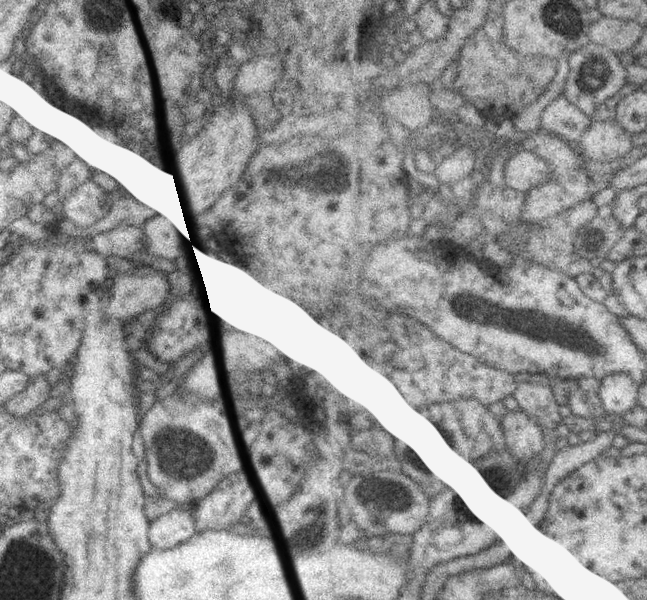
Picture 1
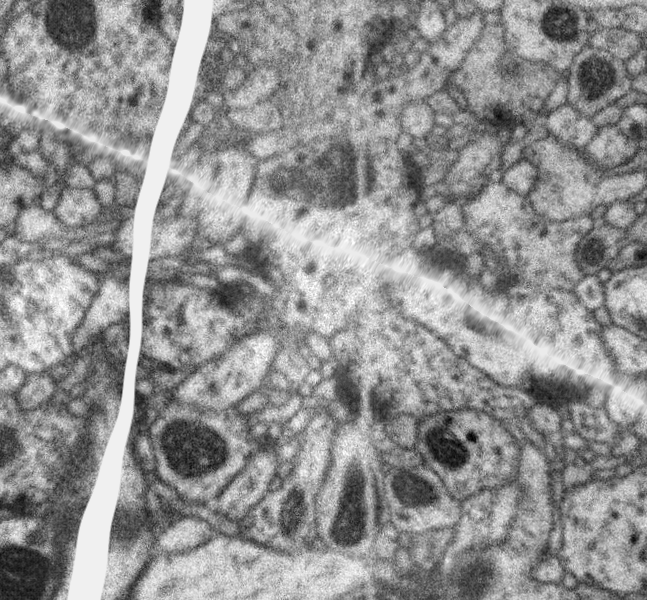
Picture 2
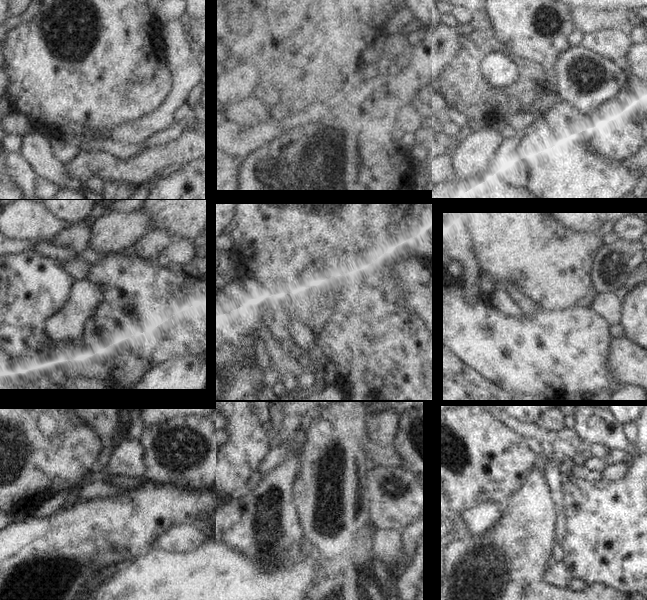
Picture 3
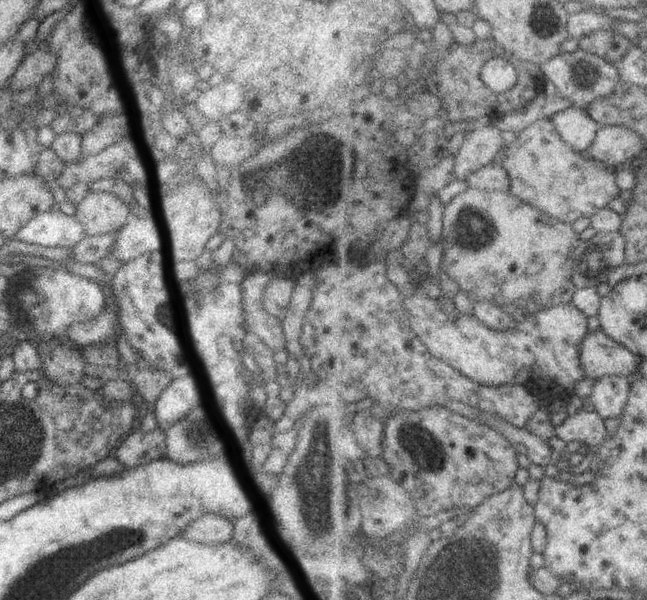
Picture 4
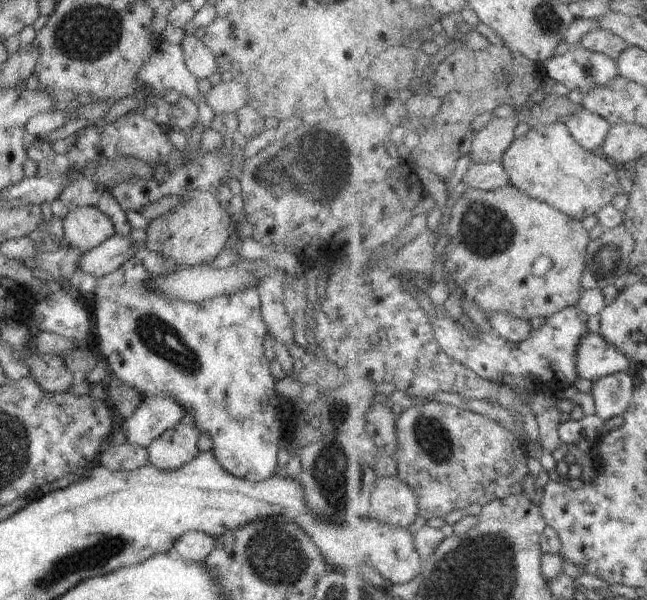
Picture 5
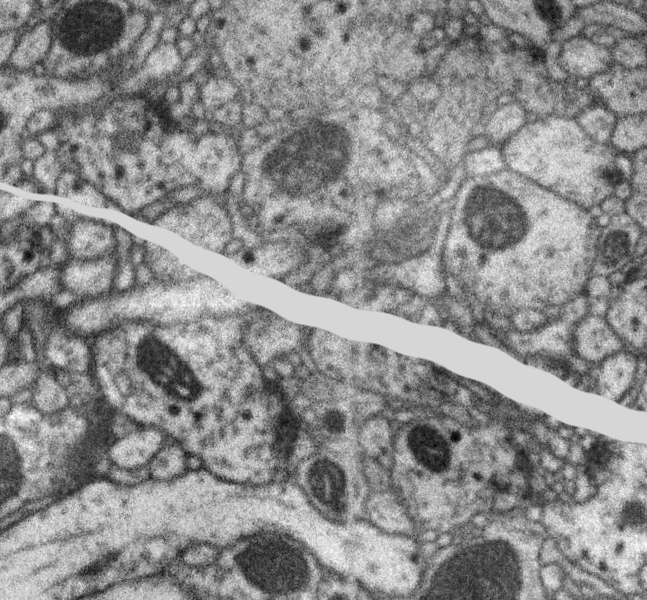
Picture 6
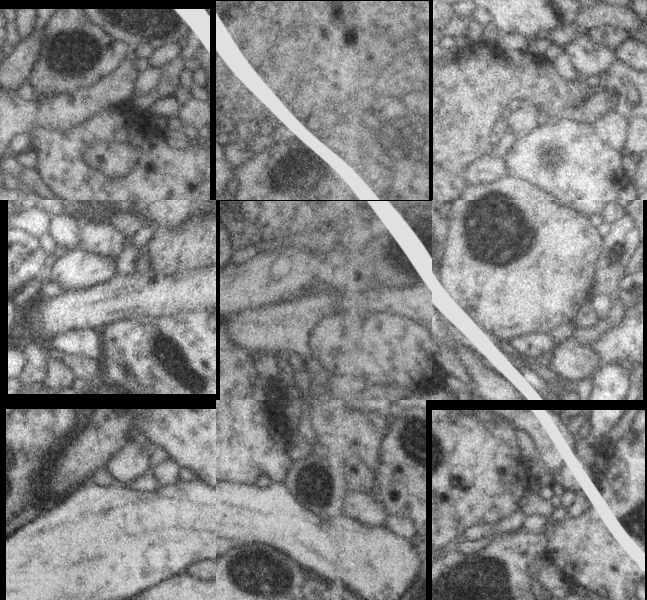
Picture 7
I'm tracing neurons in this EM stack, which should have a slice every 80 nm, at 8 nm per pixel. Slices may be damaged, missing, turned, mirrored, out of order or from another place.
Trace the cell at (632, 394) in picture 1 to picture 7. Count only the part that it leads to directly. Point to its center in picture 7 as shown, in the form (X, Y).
(612, 382)

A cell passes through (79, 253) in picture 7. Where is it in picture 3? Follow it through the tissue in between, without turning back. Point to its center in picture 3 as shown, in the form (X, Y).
(111, 232)

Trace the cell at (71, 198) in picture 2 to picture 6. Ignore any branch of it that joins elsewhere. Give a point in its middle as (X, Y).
(89, 240)

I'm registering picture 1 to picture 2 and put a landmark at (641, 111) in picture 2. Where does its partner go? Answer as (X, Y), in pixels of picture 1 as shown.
(641, 103)

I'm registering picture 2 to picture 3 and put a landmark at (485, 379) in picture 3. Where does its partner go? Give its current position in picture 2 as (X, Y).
(479, 372)

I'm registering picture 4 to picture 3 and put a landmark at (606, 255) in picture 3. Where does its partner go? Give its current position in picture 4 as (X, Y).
(584, 247)

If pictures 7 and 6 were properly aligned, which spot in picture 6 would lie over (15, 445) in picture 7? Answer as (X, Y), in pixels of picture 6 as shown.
(15, 446)

